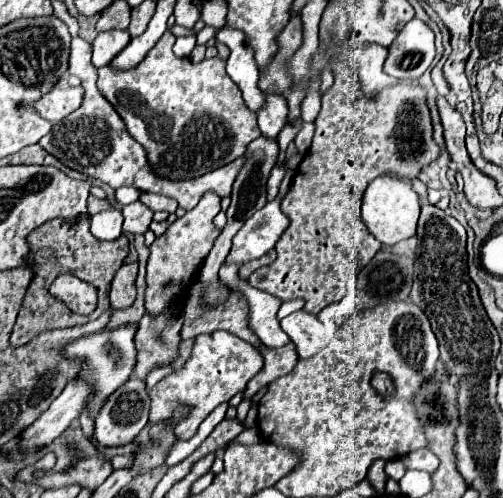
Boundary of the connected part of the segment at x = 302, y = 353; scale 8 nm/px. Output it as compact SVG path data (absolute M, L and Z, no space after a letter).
M306 310L292 312L280 322L280 326L296 346L296 354L300 360L314 356L324 346L322 322L316 316L308 314Z

